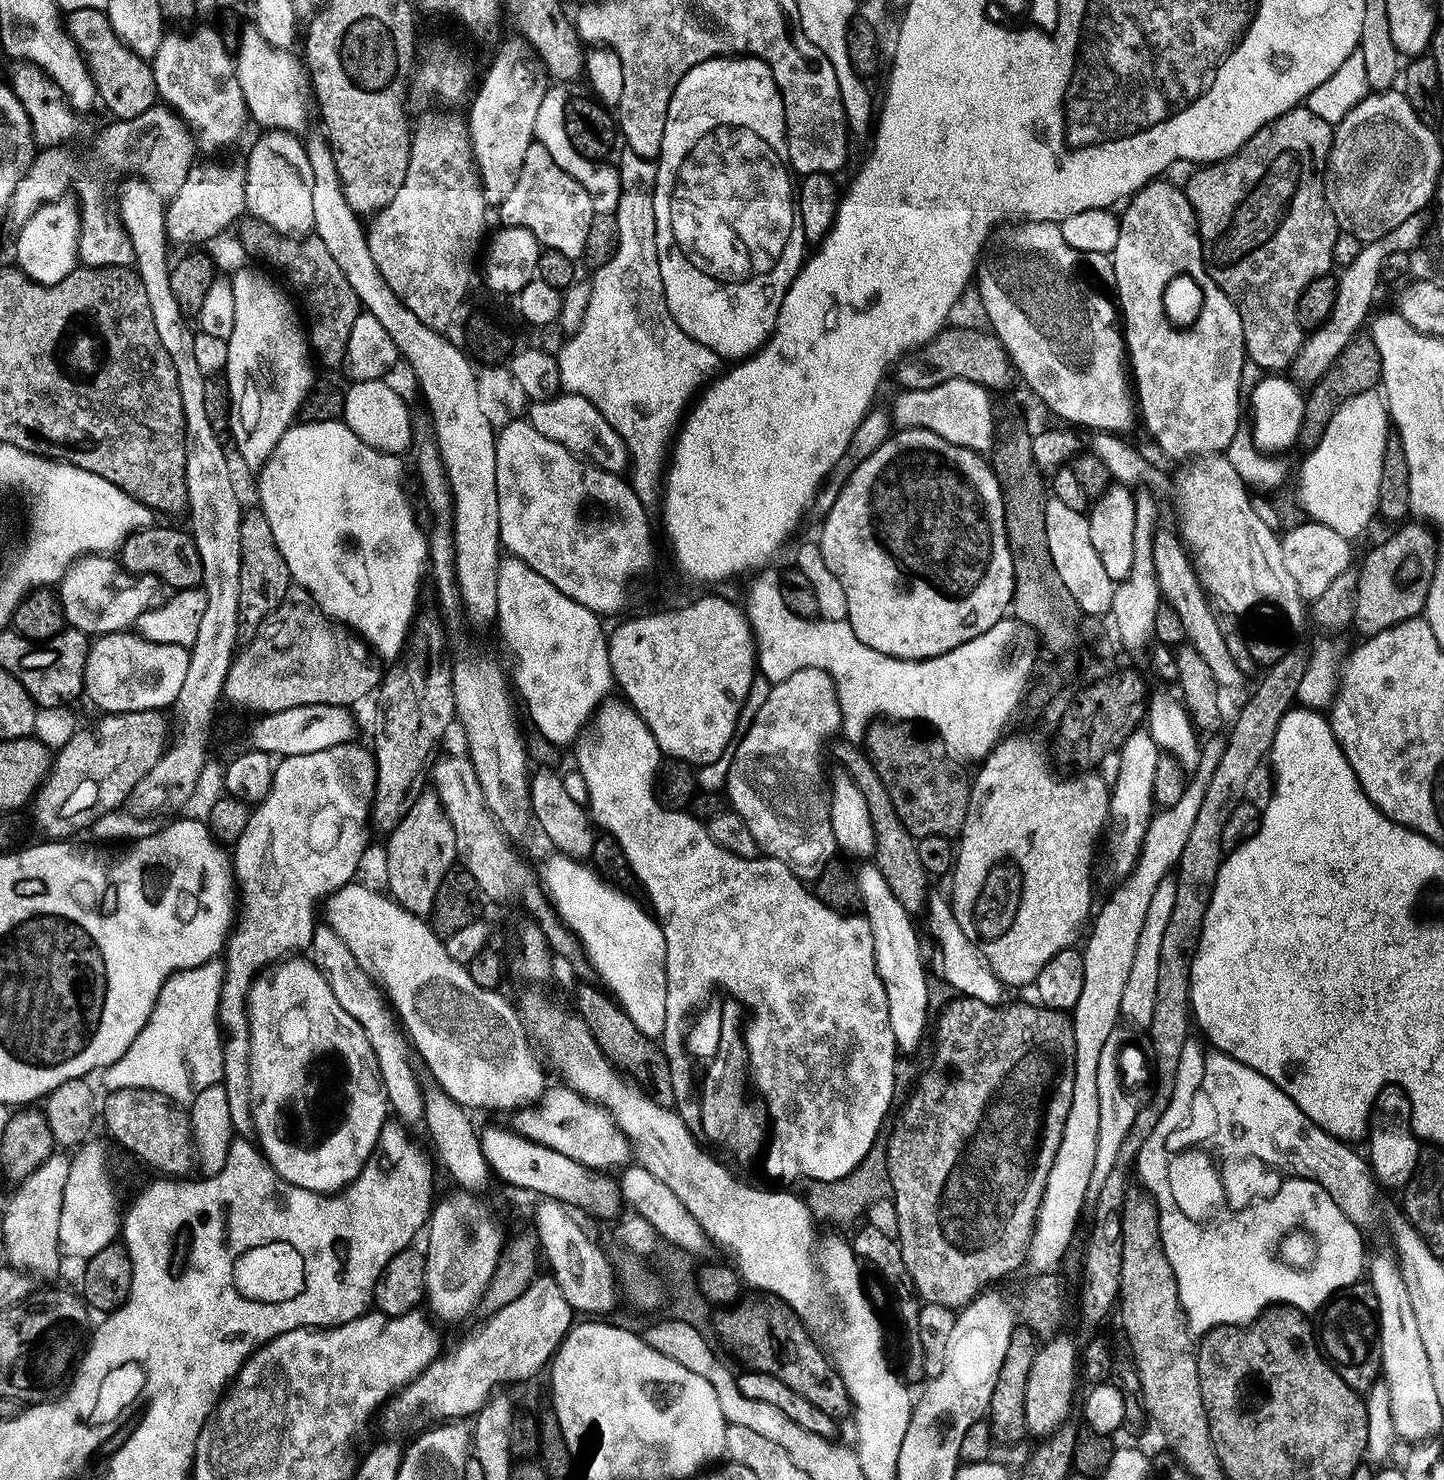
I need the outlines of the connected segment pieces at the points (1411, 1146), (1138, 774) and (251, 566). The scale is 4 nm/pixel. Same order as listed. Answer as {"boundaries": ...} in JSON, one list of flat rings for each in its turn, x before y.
{"boundaries":[[[1387,1084,1372,1103,1370,1127,1366,1137,1366,1145,1368,1144,1366,1159,1375,1183,1381,1189,1403,1189,1404,1184,1410,1182,1418,1166,1422,1144,1416,1133,1412,1131,1411,1115,1412,1107,1408,1095,1397,1084]],[[1137,728,1127,736,1119,749,1120,772,1118,780,1110,788,1109,811,1120,828,1116,846,1112,852,1112,864,1120,876,1132,871,1141,850,1142,839,1146,836,1149,822,1154,815,1153,782,1156,768,1162,759,1162,752,1146,728]],[[259,510,245,511,241,518,241,578,238,595,241,621,249,626,264,623,275,608,281,607,283,600,280,599,287,594,288,584,292,583,286,558,282,558,274,542,270,522,266,522,263,512]]]}

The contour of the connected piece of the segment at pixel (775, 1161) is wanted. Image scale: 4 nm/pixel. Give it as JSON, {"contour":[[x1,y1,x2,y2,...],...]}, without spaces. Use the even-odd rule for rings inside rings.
{"contour":[[612,698,601,704,591,721,591,732,592,737,589,740,580,738,574,744,574,749,576,748,575,767,585,778,589,790,587,807,590,809,593,821,599,827,601,824,604,827,601,829,607,835,618,838,618,846,622,846,639,887,644,887,644,892,648,895,649,902,652,903,651,911,660,924,666,942,666,1026,658,1038,658,1043,670,1066,670,1086,674,1086,674,1098,676,1099,675,1111,680,1113,682,1122,686,1122,686,1126,693,1134,701,1131,700,1101,697,1093,692,1093,692,1068,688,1065,690,1055,685,1048,685,1040,688,1036,690,1017,708,1000,707,996,715,988,716,991,732,988,732,992,740,992,740,996,744,996,743,1007,747,1011,752,1011,752,1021,748,1025,746,1023,743,1025,742,1033,744,1050,747,1053,746,1072,750,1077,751,1087,753,1084,757,1094,764,1099,762,1108,770,1121,770,1135,767,1137,766,1151,763,1153,765,1174,773,1176,776,1180,796,1180,796,1182,807,1180,834,1182,835,1179,844,1178,846,1174,850,1174,859,1166,867,1151,870,1150,882,1118,886,1115,887,1107,891,1104,894,1094,894,1064,898,1057,894,1033,890,1028,890,1017,887,1014,886,991,883,989,882,980,875,968,874,937,871,933,870,922,860,914,858,916,857,914,844,915,835,912,832,908,827,908,815,894,809,889,807,892,800,885,799,878,792,873,795,871,784,861,771,858,754,860,742,858,730,850,720,848,714,842,714,838,710,838,707,827,701,821,699,824,694,817,688,816,687,811,675,812,669,808,663,808,656,798,656,773,660,771,662,753,654,734,648,729,642,717,633,710,631,704,620,698,617,700]]}

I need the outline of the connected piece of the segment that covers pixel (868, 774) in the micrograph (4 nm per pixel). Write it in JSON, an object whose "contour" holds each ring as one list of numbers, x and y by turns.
{"contour":[[840,742,836,748,836,760,858,786,858,790,862,790,862,798,866,798,866,806,870,809,870,826,874,826,875,866,908,913,923,913,930,895,930,877,918,858,917,837,912,836,906,826,902,826,902,818,898,818,898,810,894,810,894,802,890,802,890,794,886,794,886,786,882,786,882,778,878,778,878,770,863,747]]}

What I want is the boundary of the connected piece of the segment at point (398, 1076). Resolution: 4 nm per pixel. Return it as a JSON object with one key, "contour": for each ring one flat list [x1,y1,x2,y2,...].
{"contour":[[313,927,310,959,316,969,330,982,330,990,334,990,334,998,338,998,342,1010,346,1010,346,1014,350,1014,350,1018,354,1018,362,1026,376,1059,376,1071,380,1073,380,1082,384,1086,389,1109,395,1115,397,1112,401,1116,397,1117,405,1125,411,1126,415,1120,417,1123,424,1114,424,1092,416,1081,416,1072,412,1069,411,1062,408,1061,409,1049,406,1047,405,1035,381,989,356,965,354,954,350,954,346,942,342,942,342,938,333,928]]}

